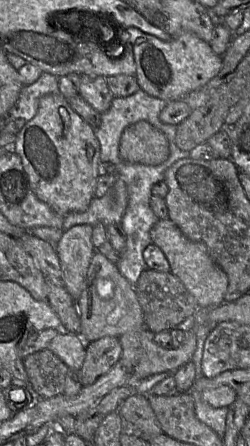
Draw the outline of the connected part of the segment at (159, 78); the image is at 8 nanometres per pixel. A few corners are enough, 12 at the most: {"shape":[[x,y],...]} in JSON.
{"shape":[[126,29],[140,89],[166,102],[214,78],[222,55],[192,32]]}

